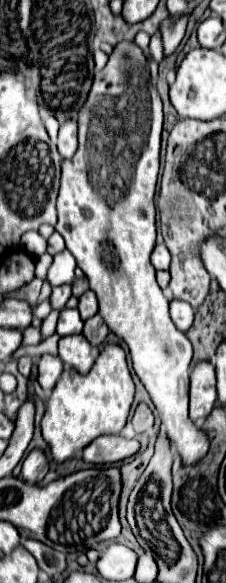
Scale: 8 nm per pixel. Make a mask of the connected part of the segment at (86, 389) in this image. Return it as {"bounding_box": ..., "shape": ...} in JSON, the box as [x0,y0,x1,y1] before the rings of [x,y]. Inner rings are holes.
{"bounding_box":[42,346,134,464],"shape":[[[104,346],[86,376],[76,374],[76,370],[64,366],[54,392],[46,402],[46,414],[42,418],[42,436],[50,446],[52,460],[62,464],[74,458],[78,450],[86,448],[98,436],[120,434],[128,420],[132,400],[134,382],[126,364],[126,354],[120,346]]]}

